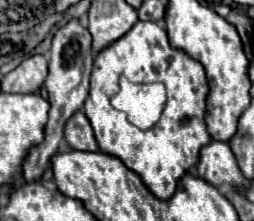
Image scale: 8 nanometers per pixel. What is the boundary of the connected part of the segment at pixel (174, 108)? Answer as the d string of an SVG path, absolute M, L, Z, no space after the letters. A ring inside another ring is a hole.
M137 21L121 39L113 41L95 55L91 89L85 99L83 113L91 121L99 149L119 157L159 199L169 199L177 187L177 181L197 165L201 147L211 139L205 127L207 93L209 85L203 65L191 59L185 51L171 47L163 25L153 21ZM121 75L133 83L157 81L165 85L167 101L161 119L151 129L143 131L135 127L127 121L123 111L117 111L111 105L111 97L119 91Z

